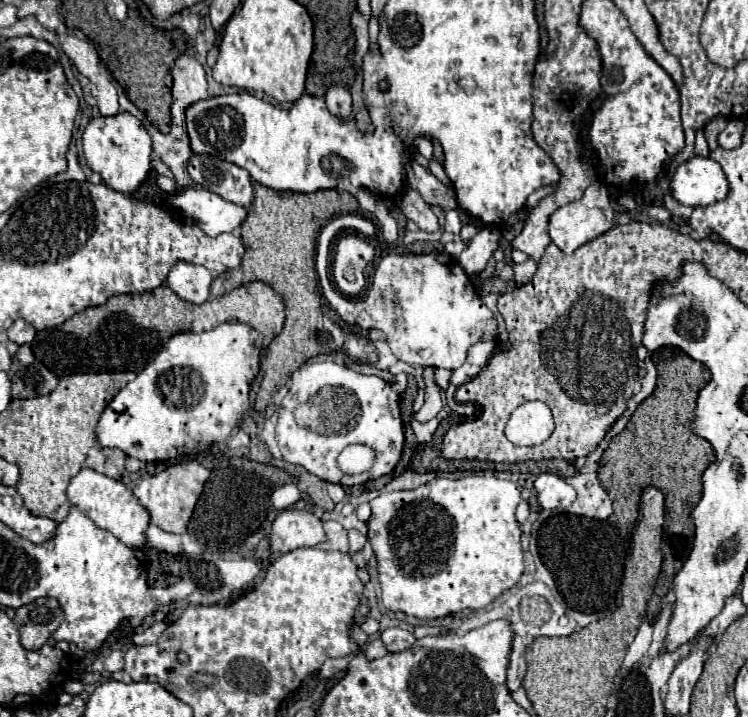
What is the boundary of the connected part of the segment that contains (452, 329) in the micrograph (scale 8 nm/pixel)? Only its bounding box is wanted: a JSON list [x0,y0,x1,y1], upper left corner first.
[316,214,498,368]

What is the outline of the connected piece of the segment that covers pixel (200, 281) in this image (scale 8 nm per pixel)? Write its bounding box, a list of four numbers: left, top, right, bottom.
[166,262,212,304]

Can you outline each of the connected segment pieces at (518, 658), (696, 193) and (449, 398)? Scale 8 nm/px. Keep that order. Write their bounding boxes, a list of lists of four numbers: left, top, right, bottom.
[[508,634,526,692],[670,156,728,206],[446,386,474,416]]

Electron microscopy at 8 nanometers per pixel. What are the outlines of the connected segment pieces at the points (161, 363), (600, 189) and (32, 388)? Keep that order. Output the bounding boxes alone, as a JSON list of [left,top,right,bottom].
[[96,322,264,462],[548,182,614,254],[8,344,58,400]]

